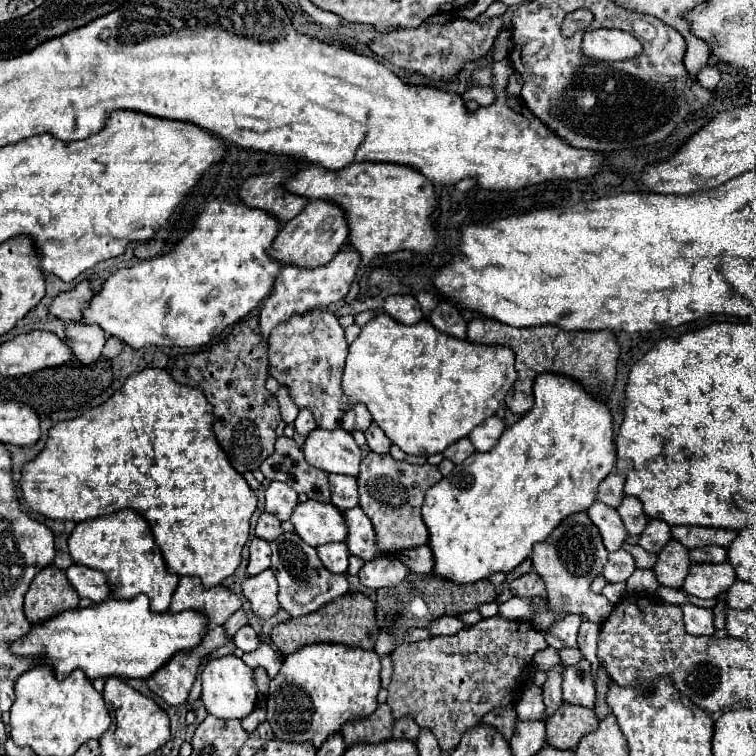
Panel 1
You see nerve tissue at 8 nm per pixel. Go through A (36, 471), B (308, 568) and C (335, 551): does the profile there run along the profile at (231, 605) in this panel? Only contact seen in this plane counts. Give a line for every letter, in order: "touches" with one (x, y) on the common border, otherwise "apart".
A: touches (200, 580)
B: apart
C: apart

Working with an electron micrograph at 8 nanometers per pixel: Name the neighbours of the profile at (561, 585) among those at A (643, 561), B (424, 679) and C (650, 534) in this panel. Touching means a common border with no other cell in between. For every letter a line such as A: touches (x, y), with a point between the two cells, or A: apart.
A: apart
B: touches (536, 627)
C: apart

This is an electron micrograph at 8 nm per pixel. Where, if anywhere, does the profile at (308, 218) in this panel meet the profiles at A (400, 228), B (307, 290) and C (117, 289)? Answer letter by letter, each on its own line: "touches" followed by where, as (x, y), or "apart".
A: touches (342, 212)
B: touches (315, 267)
C: touches (270, 245)

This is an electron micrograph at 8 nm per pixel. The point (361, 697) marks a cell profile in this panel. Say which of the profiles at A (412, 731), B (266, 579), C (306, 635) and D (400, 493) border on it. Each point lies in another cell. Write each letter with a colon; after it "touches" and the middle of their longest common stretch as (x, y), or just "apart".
A: apart
B: apart
C: touches (328, 643)
D: apart

